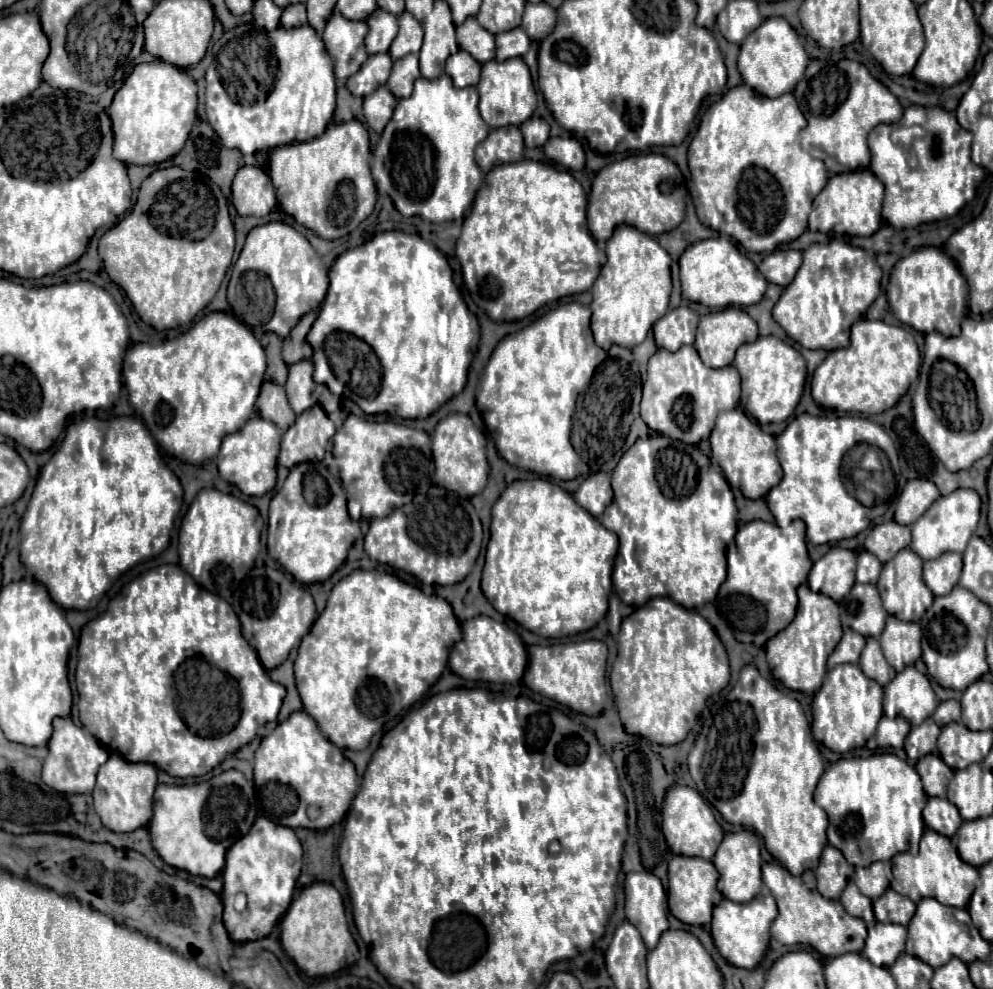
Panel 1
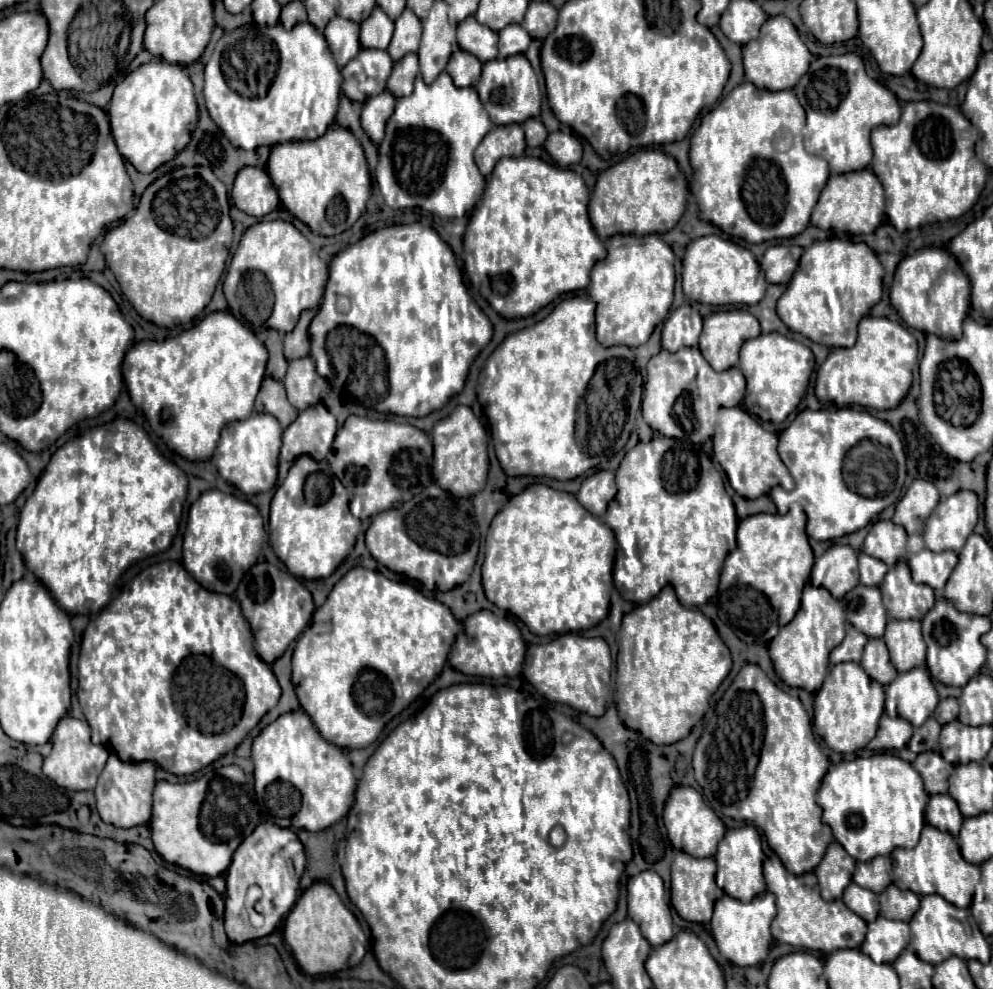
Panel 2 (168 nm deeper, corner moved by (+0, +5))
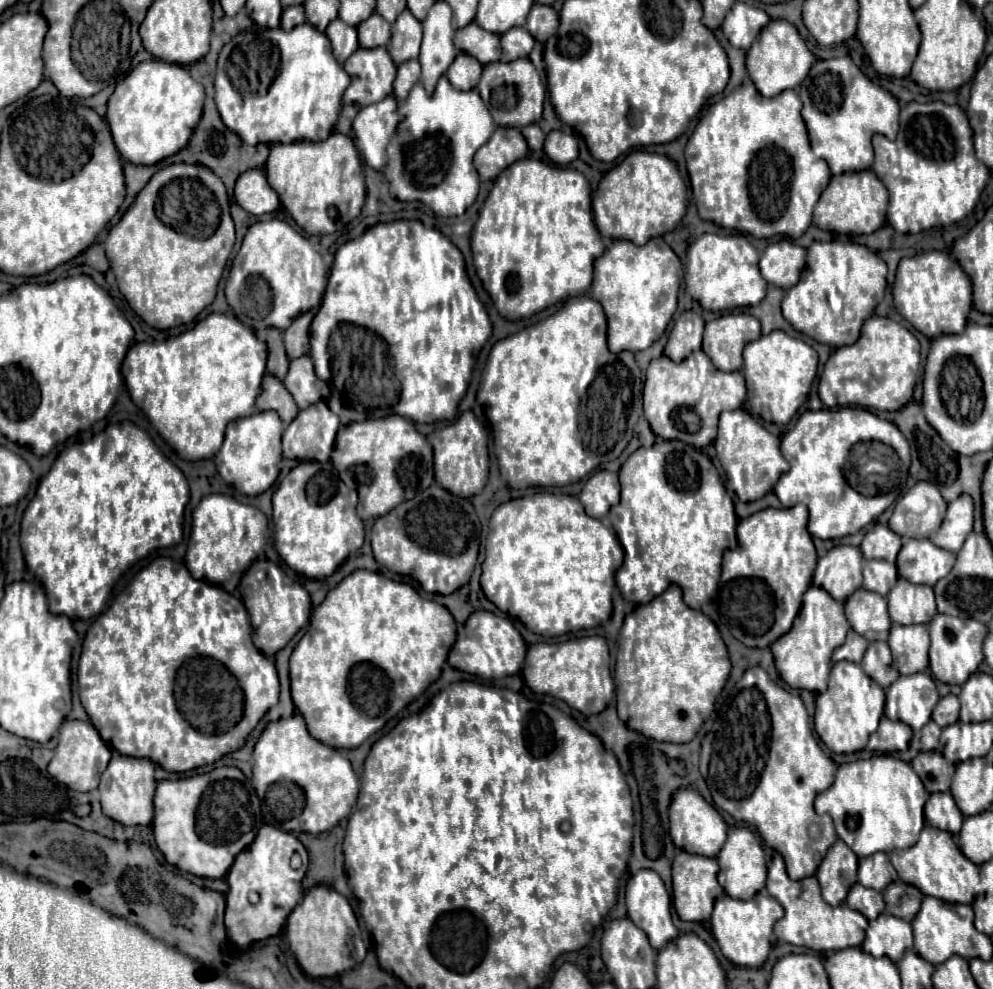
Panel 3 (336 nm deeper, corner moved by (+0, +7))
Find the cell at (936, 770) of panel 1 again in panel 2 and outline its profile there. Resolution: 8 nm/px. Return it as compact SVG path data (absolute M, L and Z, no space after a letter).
M939 751L919 753L917 759L913 761L913 767L917 769L917 773L921 773L925 791L929 795L947 793L947 781L953 773L953 765L947 763Z

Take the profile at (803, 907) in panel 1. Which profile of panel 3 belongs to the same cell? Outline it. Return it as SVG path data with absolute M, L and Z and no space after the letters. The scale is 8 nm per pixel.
M775 853L773 859L769 861L767 891L785 909L785 917L779 919L773 927L773 933L777 935L779 943L801 945L801 947L809 947L809 949L815 949L815 951L839 951L839 949L857 947L857 945L863 943L867 919L859 911L849 909L845 903L839 905L839 907L831 907L829 903L825 903L815 877L791 881L786 873L783 857L779 853Z

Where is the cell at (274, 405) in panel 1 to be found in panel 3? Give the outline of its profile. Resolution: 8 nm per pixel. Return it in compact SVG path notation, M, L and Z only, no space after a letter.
M273 375L263 377L261 393L257 397L257 409L259 411L269 411L269 409L277 411L283 423L291 423L299 413L299 407L293 401L293 397L289 395L289 391L285 389L283 381Z

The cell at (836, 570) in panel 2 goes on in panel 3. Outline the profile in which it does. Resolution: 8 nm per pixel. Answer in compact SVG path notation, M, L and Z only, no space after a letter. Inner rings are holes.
M839 545L833 547L825 557L819 559L813 585L825 589L833 599L845 601L857 587L861 587L863 555L859 547ZM819 569L823 569L819 573Z

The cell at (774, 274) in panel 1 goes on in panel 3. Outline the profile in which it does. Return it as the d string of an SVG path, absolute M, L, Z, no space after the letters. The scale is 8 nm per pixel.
M787 239L771 243L759 261L763 279L781 289L789 289L793 283L797 283L803 265L805 249Z

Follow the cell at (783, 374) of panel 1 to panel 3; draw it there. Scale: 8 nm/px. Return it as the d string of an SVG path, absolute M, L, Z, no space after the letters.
M771 331L757 341L747 343L743 351L743 369L747 381L745 407L767 423L789 423L807 399L811 383L817 375L817 351L801 339L789 337L785 331Z

